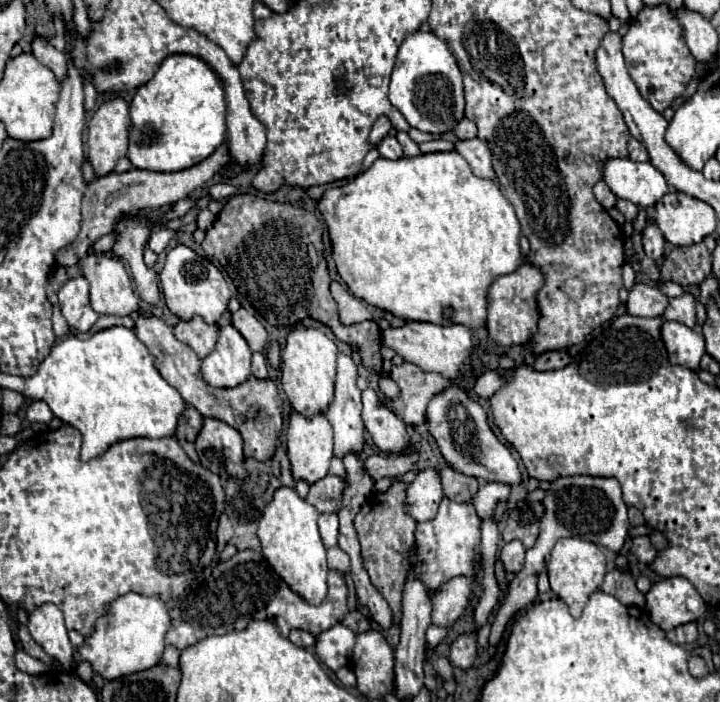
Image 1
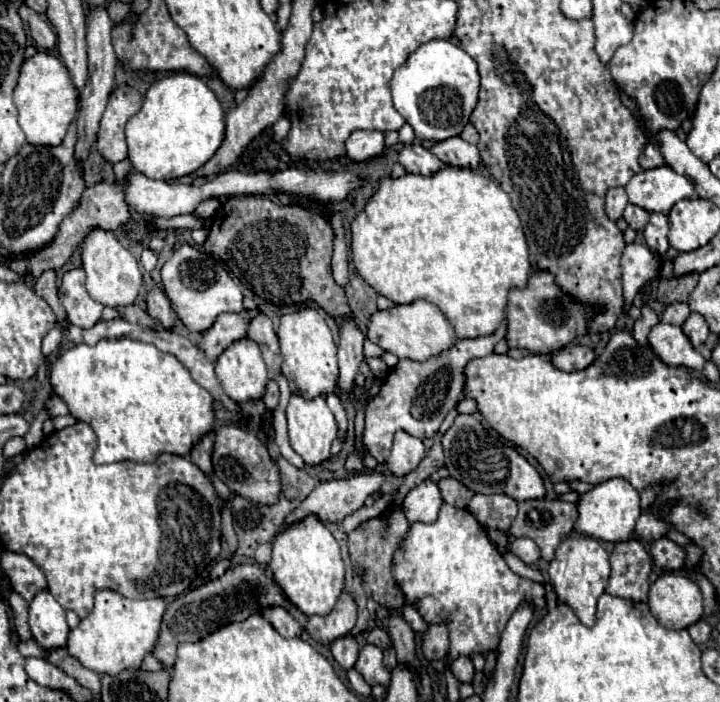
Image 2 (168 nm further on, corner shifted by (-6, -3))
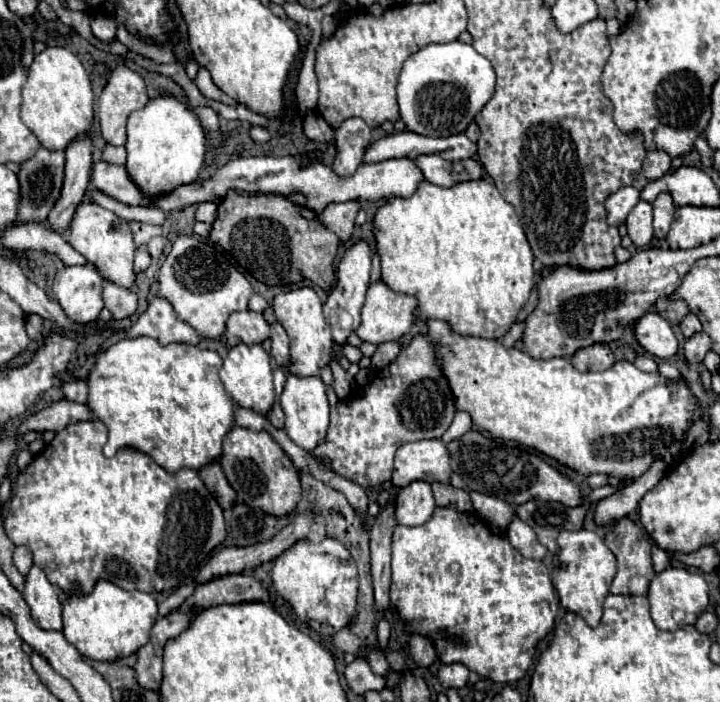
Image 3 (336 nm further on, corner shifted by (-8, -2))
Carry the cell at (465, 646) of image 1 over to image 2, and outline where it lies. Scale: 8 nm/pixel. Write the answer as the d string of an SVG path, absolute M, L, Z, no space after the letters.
M466 656L456 658L450 668L452 668L454 678L458 678L458 682L472 682L472 678L474 678L474 666L472 666L470 658L466 658Z

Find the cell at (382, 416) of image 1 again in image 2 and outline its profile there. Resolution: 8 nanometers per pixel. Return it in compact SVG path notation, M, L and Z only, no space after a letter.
M400 430L394 436L394 446L386 460L386 466L394 476L400 478L400 476L406 476L408 472L416 470L424 456L426 456L426 448L424 448L422 440Z

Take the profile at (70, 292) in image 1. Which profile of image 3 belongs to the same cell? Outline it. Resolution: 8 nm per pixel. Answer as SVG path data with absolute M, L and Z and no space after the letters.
M86 265L62 267L54 277L54 297L62 305L64 313L78 321L90 323L96 321L104 301L102 301L102 277L96 269Z

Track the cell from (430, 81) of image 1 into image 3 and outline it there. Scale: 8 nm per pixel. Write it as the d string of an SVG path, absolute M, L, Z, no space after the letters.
M452 41L452 43L440 43L440 45L426 45L418 53L410 55L404 61L400 79L398 79L398 105L400 115L406 127L418 135L426 137L446 137L454 133L466 131L468 123L474 119L474 115L488 103L488 99L494 93L496 75L486 57L474 51L472 45Z

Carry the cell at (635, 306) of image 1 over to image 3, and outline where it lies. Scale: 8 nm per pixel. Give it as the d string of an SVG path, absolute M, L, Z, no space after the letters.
M688 313L688 315L680 321L680 329L682 329L684 337L688 339L690 335L694 335L694 331L700 331L702 325L700 325L700 321L698 321L698 317L696 317L694 313Z

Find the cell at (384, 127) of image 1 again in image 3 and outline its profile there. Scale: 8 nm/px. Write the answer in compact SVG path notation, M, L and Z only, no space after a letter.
M346 119L342 127L336 131L336 159L334 159L334 171L338 175L352 175L358 165L364 161L366 149L372 145L372 131L370 127L358 119Z

